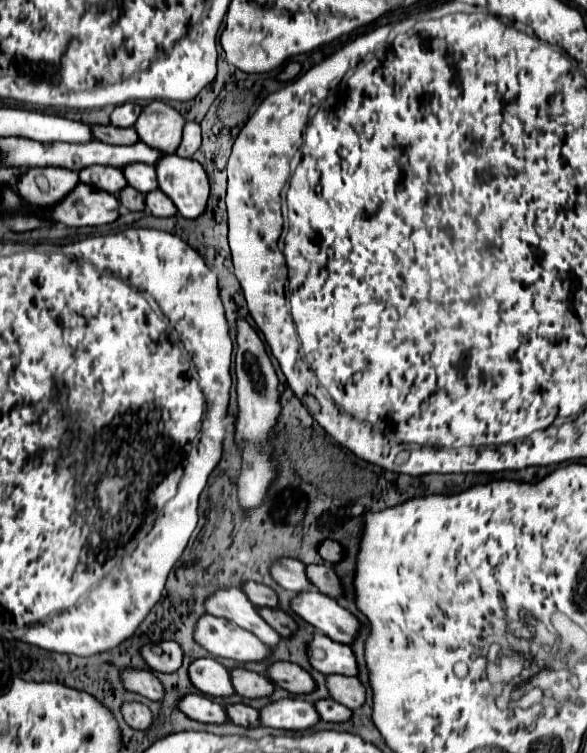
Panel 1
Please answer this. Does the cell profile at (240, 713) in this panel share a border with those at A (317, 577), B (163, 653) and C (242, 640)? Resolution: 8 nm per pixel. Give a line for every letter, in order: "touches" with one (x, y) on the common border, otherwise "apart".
A: apart
B: apart
C: apart

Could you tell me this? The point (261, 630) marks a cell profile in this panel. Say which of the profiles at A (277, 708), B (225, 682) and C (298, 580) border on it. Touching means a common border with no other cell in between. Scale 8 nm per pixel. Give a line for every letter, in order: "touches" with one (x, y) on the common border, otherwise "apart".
A: apart
B: apart
C: apart

